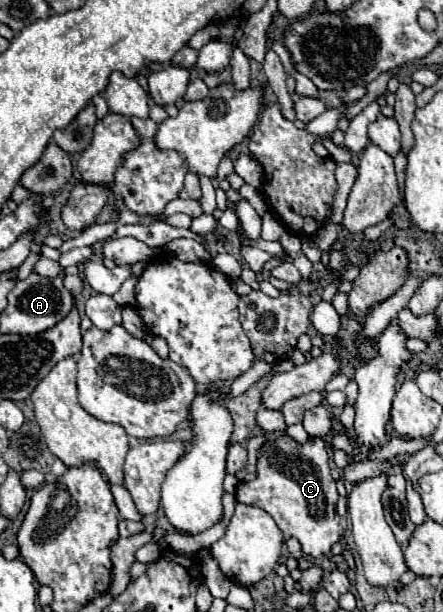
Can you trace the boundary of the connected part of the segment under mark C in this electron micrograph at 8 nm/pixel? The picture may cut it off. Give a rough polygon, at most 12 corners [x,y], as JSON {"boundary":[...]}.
{"boundary":[[323,438],[259,450],[235,498],[321,558],[343,536]]}

